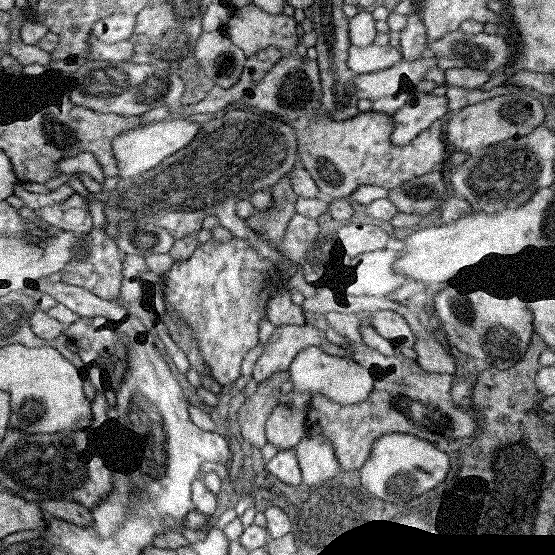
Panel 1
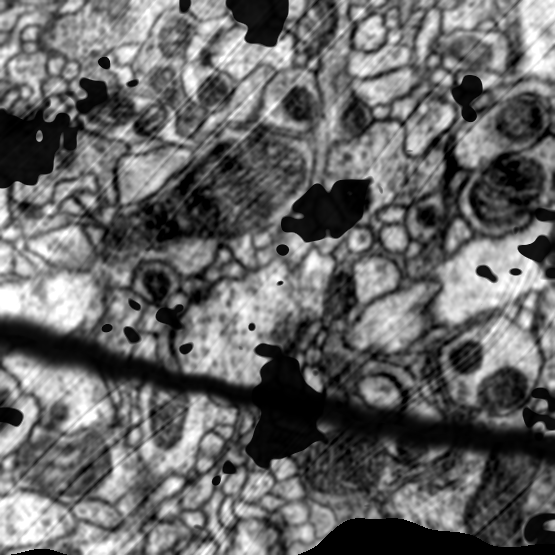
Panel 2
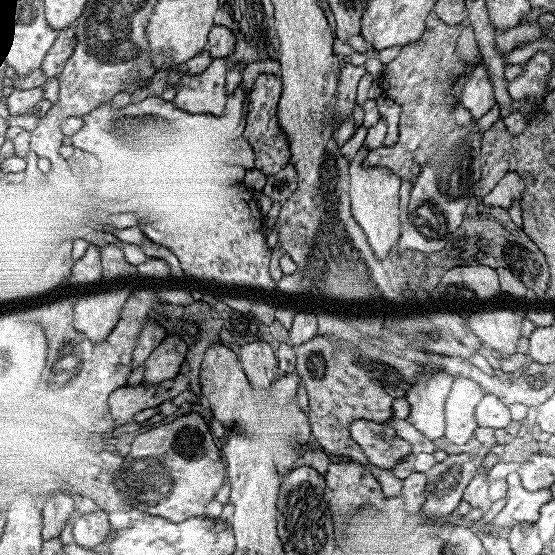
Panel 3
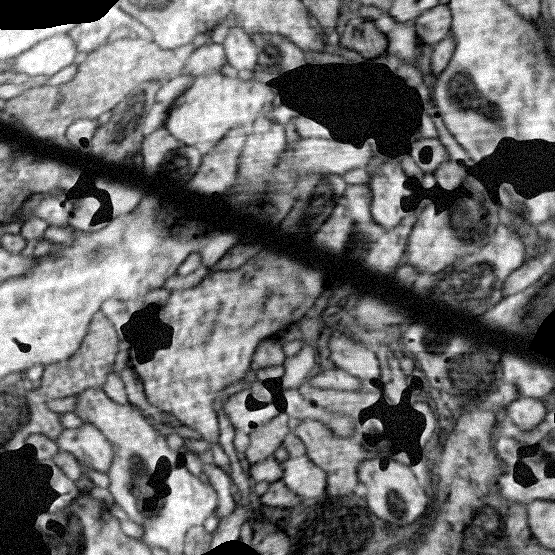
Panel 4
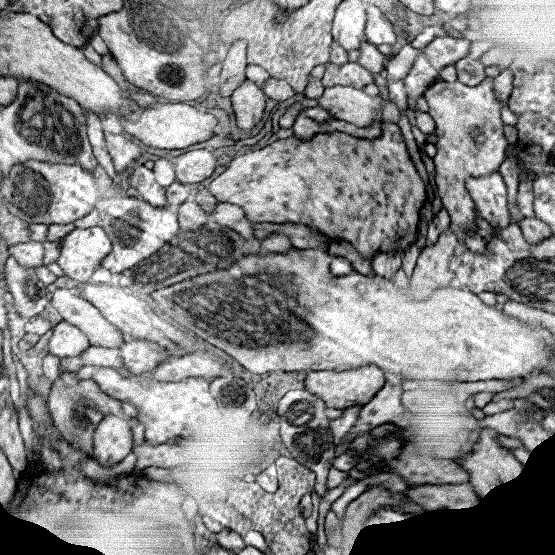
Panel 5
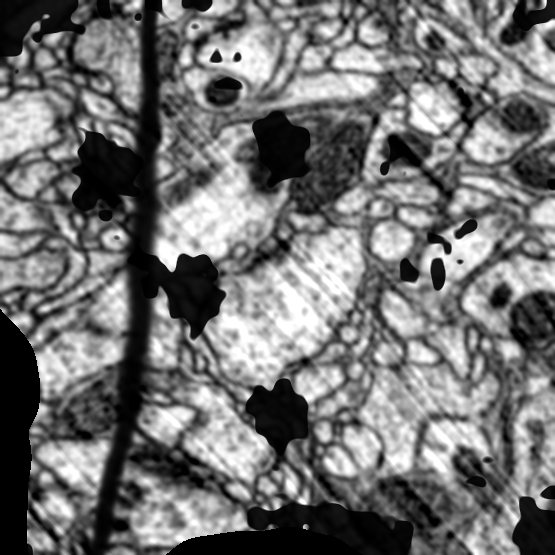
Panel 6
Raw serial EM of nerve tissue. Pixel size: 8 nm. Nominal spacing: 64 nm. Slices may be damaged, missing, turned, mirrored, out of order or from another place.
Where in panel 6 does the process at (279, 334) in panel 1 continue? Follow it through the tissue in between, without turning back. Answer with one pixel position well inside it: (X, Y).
(308, 385)

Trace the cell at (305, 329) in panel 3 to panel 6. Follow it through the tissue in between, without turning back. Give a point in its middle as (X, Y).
(354, 201)

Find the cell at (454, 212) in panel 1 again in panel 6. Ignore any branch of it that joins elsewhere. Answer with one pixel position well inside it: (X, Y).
(465, 200)

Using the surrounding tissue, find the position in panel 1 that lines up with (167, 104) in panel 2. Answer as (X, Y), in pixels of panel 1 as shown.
(172, 77)

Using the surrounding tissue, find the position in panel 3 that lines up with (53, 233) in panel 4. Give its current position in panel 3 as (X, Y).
(358, 130)

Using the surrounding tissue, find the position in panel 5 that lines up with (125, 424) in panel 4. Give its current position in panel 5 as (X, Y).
(453, 195)

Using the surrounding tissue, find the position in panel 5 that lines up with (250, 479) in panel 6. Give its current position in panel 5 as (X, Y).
(478, 93)

